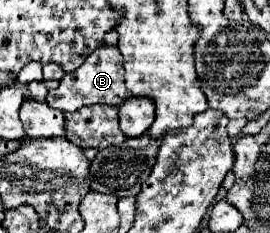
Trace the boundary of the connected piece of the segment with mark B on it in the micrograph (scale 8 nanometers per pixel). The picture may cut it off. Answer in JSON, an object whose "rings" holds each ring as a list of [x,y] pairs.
{"rings":[[[101,45],[99,49],[95,49],[77,71],[67,73],[59,81],[59,87],[47,93],[47,103],[59,111],[77,111],[79,107],[93,103],[119,107],[125,99],[127,99],[127,89],[123,81],[123,57],[117,47],[109,47],[109,45]]]}

